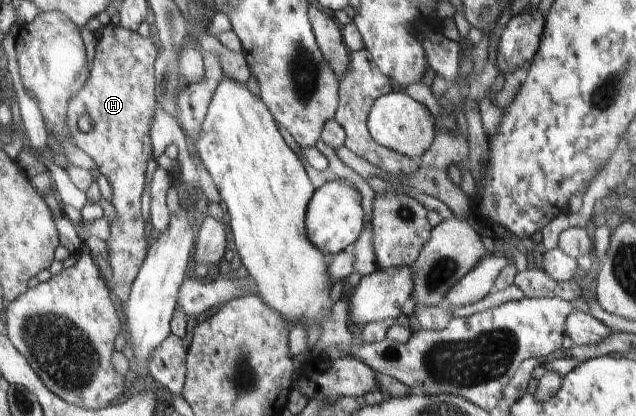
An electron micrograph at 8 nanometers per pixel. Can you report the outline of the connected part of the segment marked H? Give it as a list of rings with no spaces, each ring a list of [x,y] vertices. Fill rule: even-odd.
[[[108,23],[104,25],[97,39],[93,60],[90,62],[89,75],[82,90],[68,101],[67,123],[72,135],[72,142],[80,150],[84,150],[98,167],[100,174],[105,176],[112,187],[112,206],[114,206],[118,220],[109,225],[110,238],[107,240],[109,248],[109,263],[112,269],[111,277],[106,280],[108,288],[118,296],[124,304],[129,297],[131,284],[138,276],[141,264],[145,259],[147,248],[151,242],[148,238],[149,225],[144,223],[140,213],[140,199],[144,187],[146,163],[152,156],[150,138],[151,122],[157,102],[155,101],[155,60],[157,48],[150,37],[143,37],[139,33],[126,30],[122,25]],[[90,116],[93,122],[92,130],[83,133],[78,129],[78,118]]]

